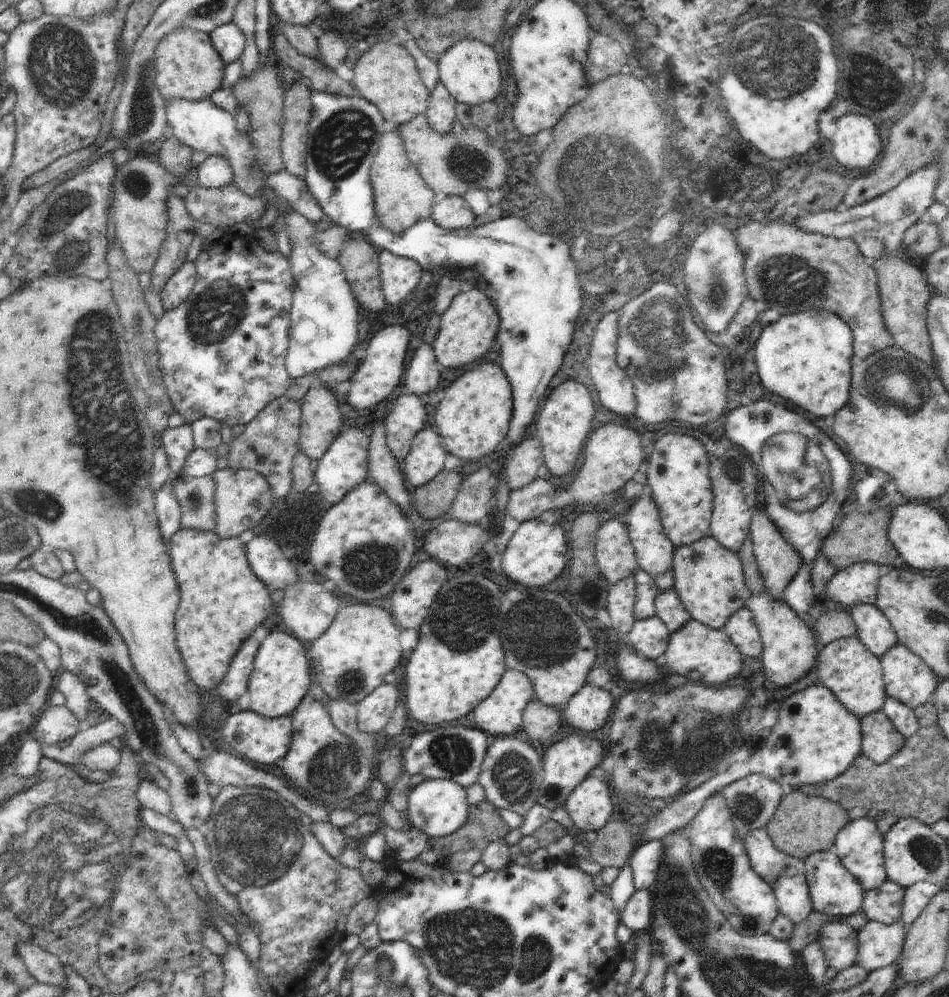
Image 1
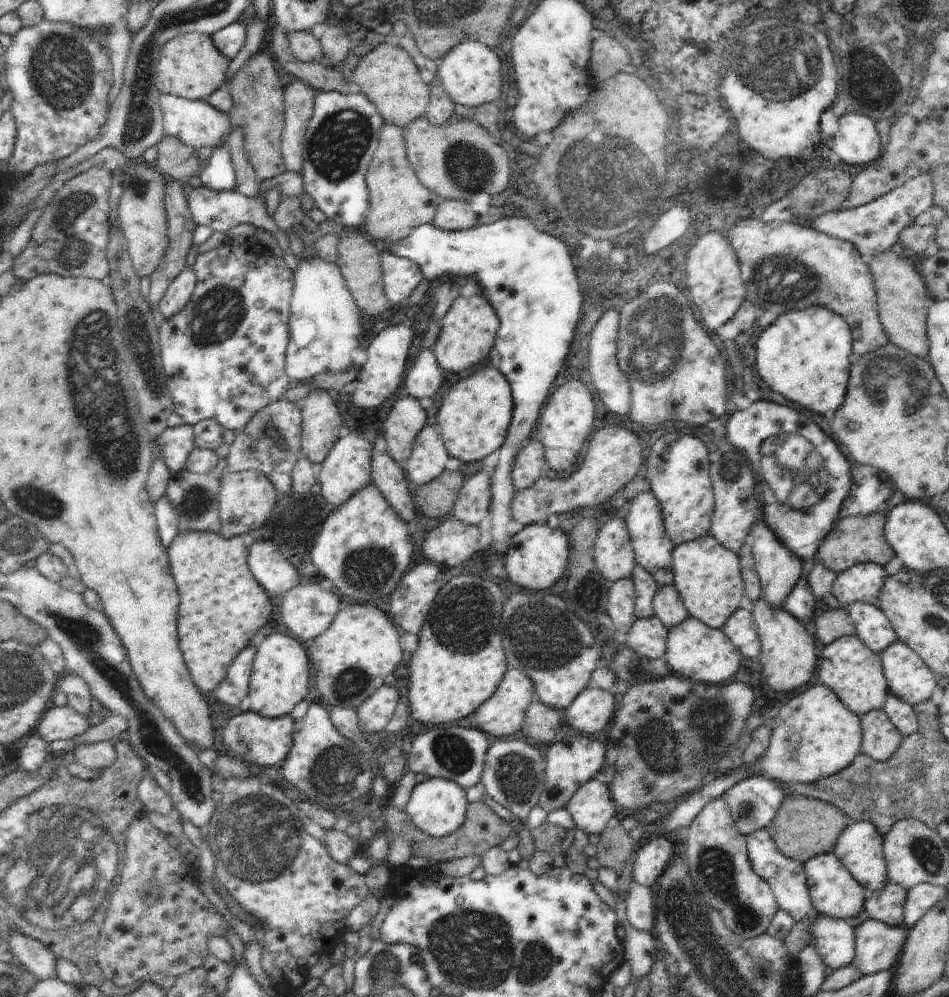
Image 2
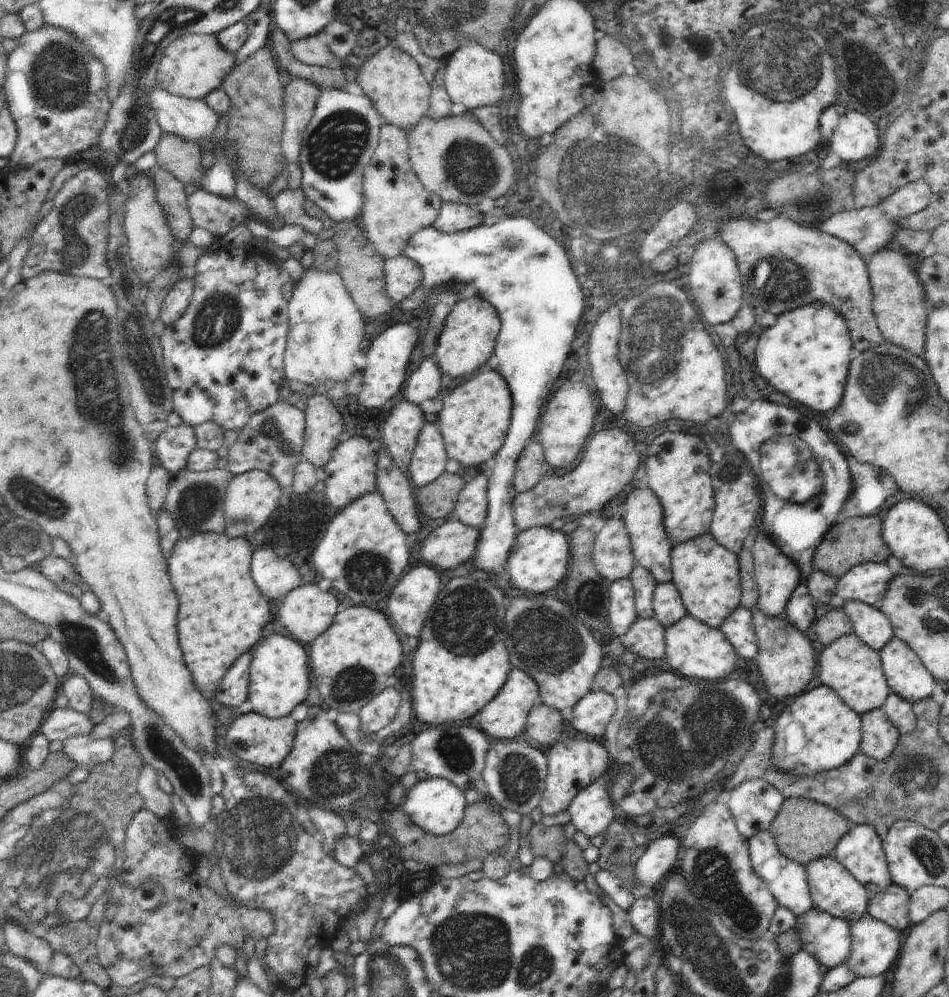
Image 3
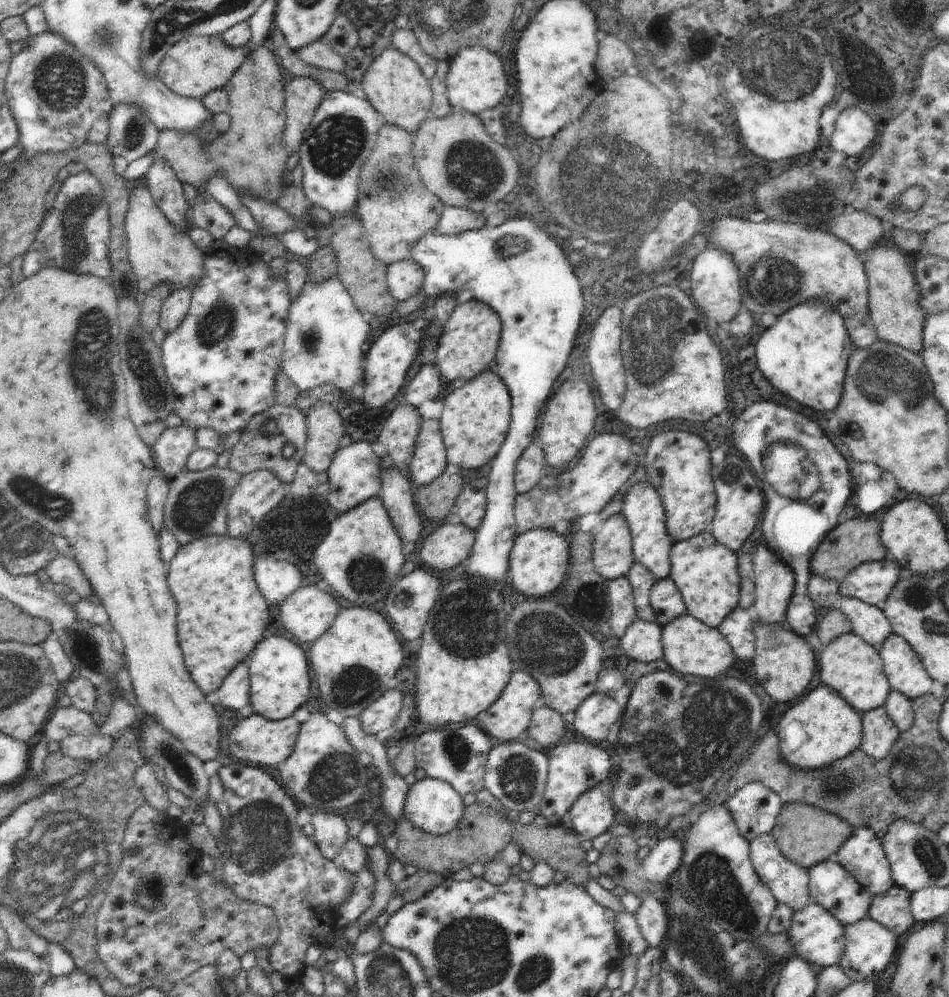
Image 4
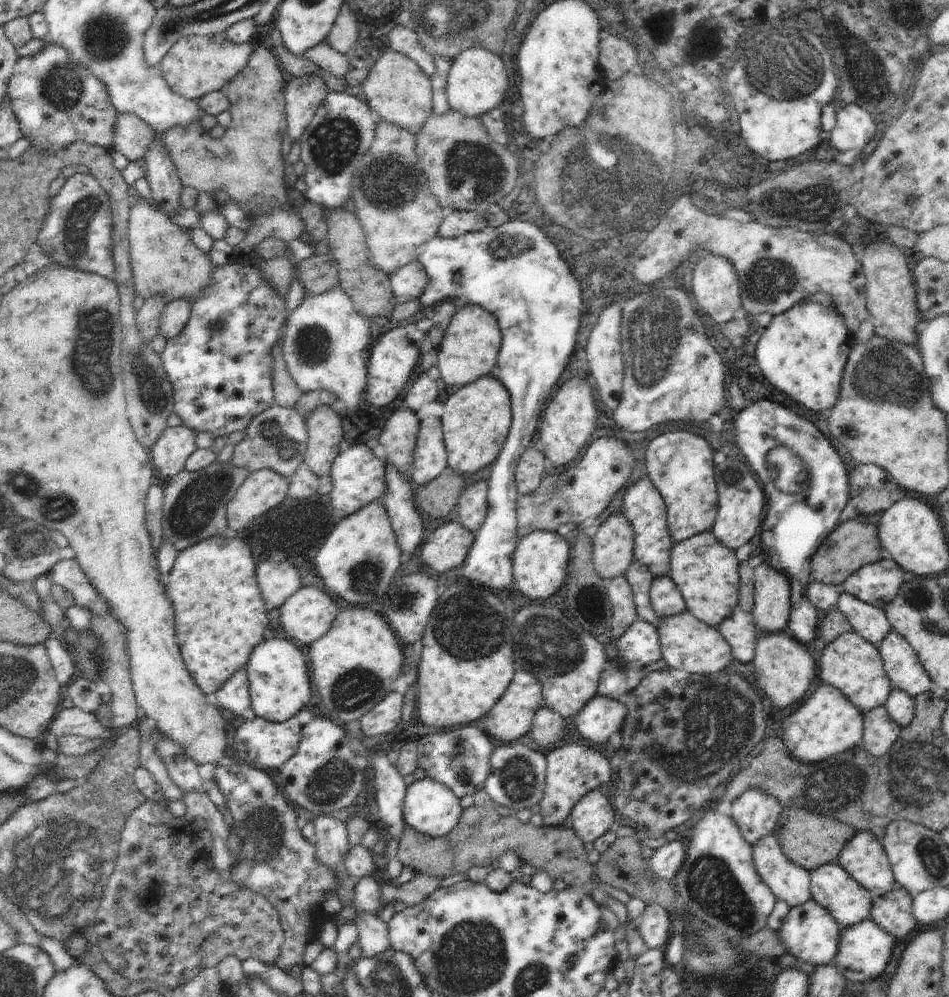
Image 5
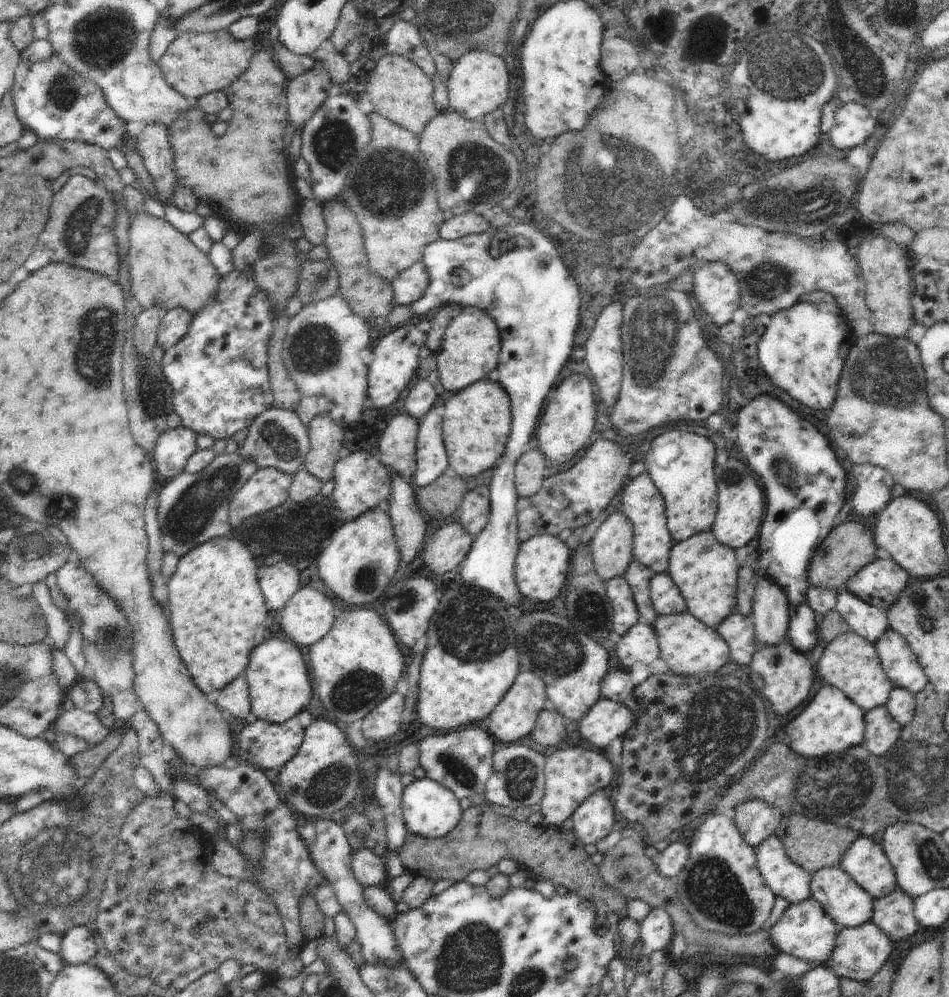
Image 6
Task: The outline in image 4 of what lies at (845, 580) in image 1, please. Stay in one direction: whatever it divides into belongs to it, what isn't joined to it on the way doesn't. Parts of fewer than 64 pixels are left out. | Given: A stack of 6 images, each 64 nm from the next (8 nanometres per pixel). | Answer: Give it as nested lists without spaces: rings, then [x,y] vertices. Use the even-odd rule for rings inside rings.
[[[885,558],[879,561],[864,563],[847,574],[840,583],[839,593],[842,597],[859,598],[865,603],[881,607],[892,594],[895,584],[900,580],[901,566]]]

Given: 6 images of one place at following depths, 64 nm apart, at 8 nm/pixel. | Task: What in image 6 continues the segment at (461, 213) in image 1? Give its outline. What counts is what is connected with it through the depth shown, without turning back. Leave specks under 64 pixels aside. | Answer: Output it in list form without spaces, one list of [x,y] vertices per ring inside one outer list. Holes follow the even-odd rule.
[[[474,211],[451,215],[441,226],[439,238],[445,241],[458,240],[466,235],[485,233],[490,227],[490,223]]]

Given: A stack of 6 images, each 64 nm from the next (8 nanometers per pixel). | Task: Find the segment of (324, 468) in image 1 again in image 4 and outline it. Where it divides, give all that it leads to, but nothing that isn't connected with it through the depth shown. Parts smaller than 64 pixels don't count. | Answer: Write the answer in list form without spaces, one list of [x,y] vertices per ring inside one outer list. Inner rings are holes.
[[[353,440],[348,447],[339,448],[324,474],[325,480],[330,483],[330,492],[326,494],[328,504],[345,513],[368,499],[379,497],[381,491],[380,463],[381,458],[378,458],[372,451],[370,441],[355,442]]]

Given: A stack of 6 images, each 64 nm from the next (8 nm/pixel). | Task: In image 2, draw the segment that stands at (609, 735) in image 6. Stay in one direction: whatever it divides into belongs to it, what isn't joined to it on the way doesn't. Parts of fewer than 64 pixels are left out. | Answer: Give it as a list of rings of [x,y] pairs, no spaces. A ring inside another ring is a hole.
[[[588,686],[564,710],[564,720],[580,732],[598,734],[613,720],[617,707],[618,697],[613,691]]]

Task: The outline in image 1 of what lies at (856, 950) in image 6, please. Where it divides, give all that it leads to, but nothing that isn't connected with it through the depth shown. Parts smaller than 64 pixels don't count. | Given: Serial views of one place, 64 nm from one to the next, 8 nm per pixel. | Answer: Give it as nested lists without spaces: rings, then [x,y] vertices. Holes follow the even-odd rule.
[[[900,920],[891,925],[870,921],[857,931],[858,952],[855,963],[869,973],[895,963],[903,951],[906,925]]]

